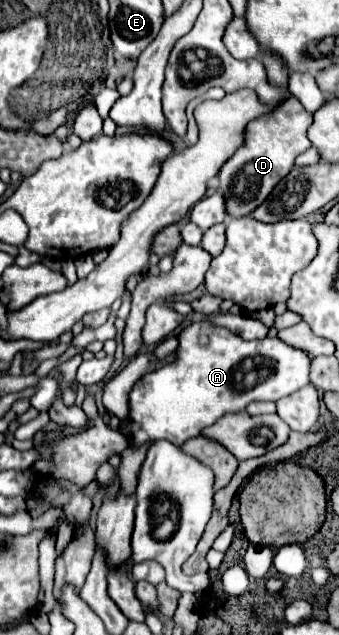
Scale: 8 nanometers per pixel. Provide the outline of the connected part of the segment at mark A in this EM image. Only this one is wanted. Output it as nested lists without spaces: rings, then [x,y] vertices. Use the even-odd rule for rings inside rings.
[[[203,320],[203,322],[193,322],[193,324],[189,324],[187,328],[183,328],[183,330],[177,334],[177,340],[179,340],[179,346],[177,346],[177,360],[171,362],[169,366],[163,366],[161,370],[157,370],[157,372],[153,372],[153,374],[145,374],[145,376],[135,384],[135,388],[133,388],[131,394],[129,394],[131,412],[129,412],[129,418],[123,420],[123,426],[125,426],[125,432],[123,432],[123,434],[129,438],[129,442],[137,442],[137,444],[139,444],[139,442],[166,439],[180,446],[188,439],[199,436],[199,432],[201,432],[205,426],[215,424],[223,414],[229,414],[229,412],[243,412],[243,410],[247,408],[247,404],[249,404],[249,402],[255,402],[255,400],[273,400],[273,402],[275,402],[275,400],[279,400],[279,398],[283,398],[283,396],[293,394],[295,390],[303,388],[305,384],[309,384],[309,362],[311,362],[309,356],[307,356],[305,352],[301,352],[301,350],[297,350],[297,348],[293,348],[293,346],[281,342],[277,336],[275,336],[275,338],[265,336],[265,338],[261,338],[261,340],[251,340],[251,342],[249,342],[249,340],[243,340],[239,334],[233,334],[231,330],[225,330],[223,326],[213,326],[211,322]]]

